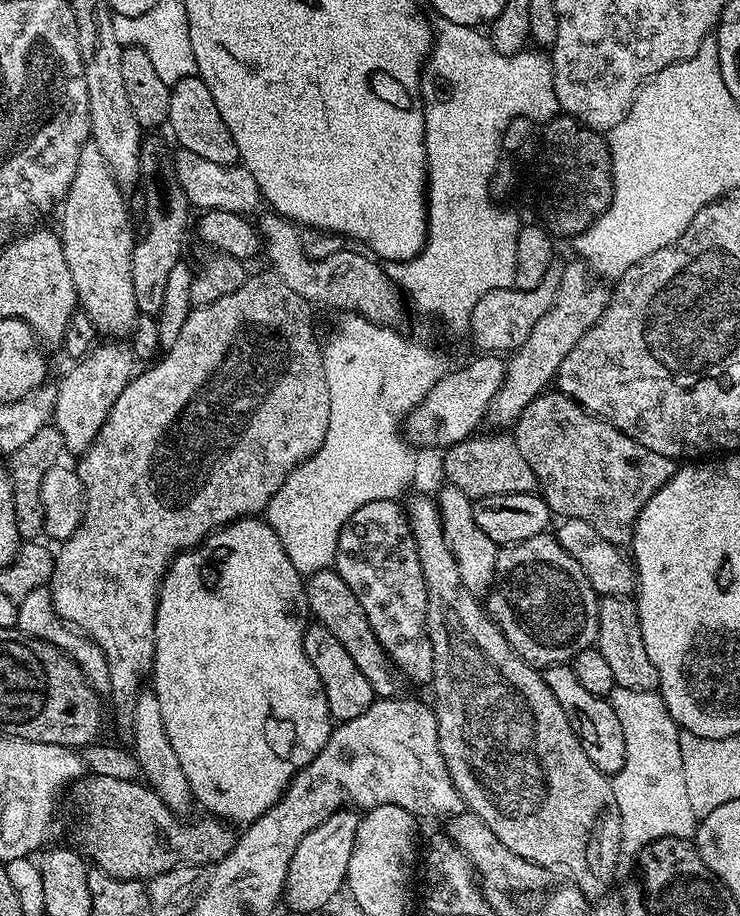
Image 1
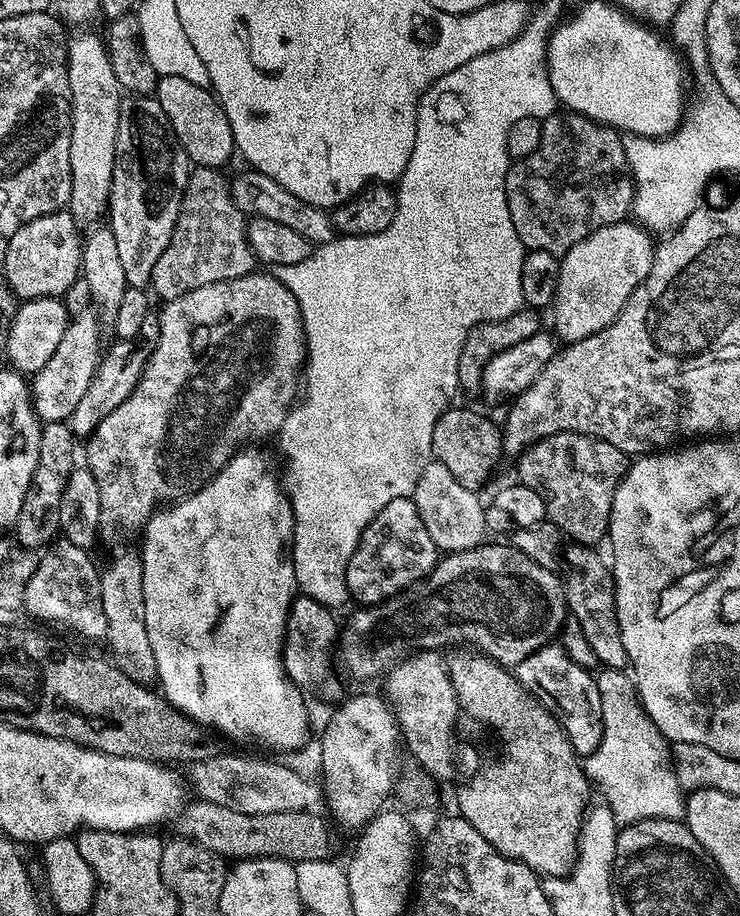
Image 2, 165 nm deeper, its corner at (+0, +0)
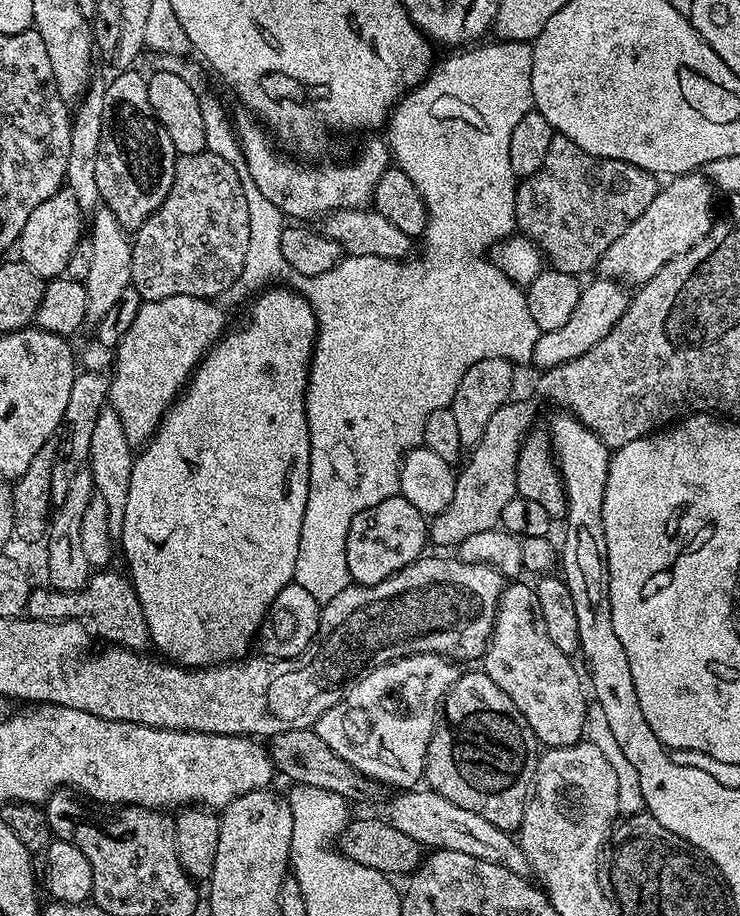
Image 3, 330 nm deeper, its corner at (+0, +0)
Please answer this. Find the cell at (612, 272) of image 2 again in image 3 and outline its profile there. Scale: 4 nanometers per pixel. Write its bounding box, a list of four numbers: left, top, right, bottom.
[598,172,714,286]

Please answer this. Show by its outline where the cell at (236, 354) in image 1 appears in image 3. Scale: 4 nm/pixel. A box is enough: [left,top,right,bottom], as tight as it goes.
[108,296,225,446]

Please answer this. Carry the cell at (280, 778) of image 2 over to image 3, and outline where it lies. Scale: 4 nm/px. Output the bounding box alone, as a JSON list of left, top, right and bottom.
[383,786,529,876]

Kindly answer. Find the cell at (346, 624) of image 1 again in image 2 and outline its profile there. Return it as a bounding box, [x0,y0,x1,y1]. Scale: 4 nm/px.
[383,650,458,781]

